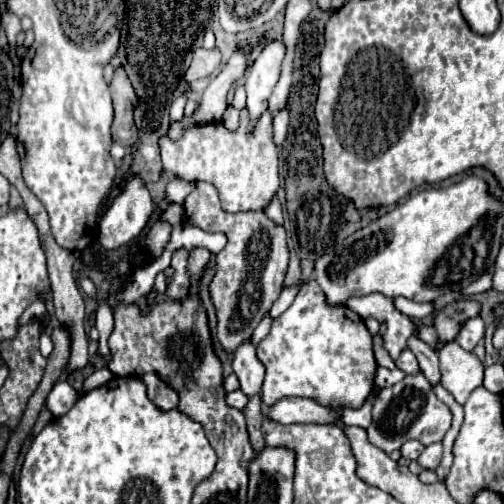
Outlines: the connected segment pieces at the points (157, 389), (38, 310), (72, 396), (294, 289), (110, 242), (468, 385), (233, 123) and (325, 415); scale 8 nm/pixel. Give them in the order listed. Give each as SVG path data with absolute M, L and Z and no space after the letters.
M142 373L136 375L140 381L144 381L146 389L148 389L148 399L158 407L158 409L174 409L178 405L178 393L174 389L170 389L156 373Z
M36 300L32 302L28 308L24 311L19 319L19 324L27 324L31 318L44 315L46 313L46 303L43 300Z
M58 381L46 399L46 407L50 409L50 413L54 417L60 417L60 415L68 413L76 401L78 401L76 389L72 385L68 385L66 381Z
M294 283L294 285L290 285L290 287L284 287L282 289L282 293L280 293L280 297L276 299L276 303L272 305L272 309L270 309L270 317L272 319L276 319L286 307L290 307L292 305L292 301L294 301L294 295L300 291L300 287L302 287L302 283Z
M138 175L126 179L122 193L100 219L100 245L106 251L128 245L146 227L152 207L154 203L144 181Z
M456 341L446 343L440 351L440 383L444 389L448 389L454 399L464 405L470 393L482 385L484 377L484 365L482 361L472 353L464 351Z
M228 105L228 109L226 109L226 113L224 113L224 117L222 117L222 123L224 123L224 127L226 129L230 129L230 131L236 131L238 129L238 113L236 113L236 109L232 107L232 105Z
M282 397L276 405L264 407L264 417L280 425L292 423L334 423L342 409L322 407L314 399L302 397Z

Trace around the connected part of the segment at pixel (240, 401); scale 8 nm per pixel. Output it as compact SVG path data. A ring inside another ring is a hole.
M238 389L238 391L232 391L226 395L226 403L230 407L236 407L236 409L244 409L244 405L248 403L248 397Z

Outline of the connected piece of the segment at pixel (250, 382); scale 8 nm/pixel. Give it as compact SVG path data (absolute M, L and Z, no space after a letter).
M250 339L244 341L244 345L236 347L232 367L240 379L240 389L248 397L254 397L256 393L260 393L262 381L264 381L264 365L256 357L256 347Z

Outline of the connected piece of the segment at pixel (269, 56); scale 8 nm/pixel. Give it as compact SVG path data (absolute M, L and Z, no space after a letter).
M282 41L266 43L246 75L246 95L248 95L246 109L250 117L248 131L256 127L260 113L268 109L268 99L280 77L280 65L282 65L284 53L286 53L286 47Z

